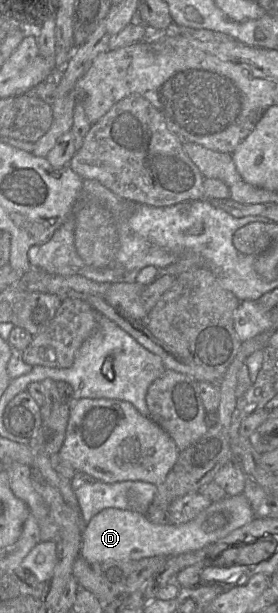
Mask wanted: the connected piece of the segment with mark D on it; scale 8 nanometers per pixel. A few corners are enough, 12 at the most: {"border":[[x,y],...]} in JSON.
{"border":[[243,494],[183,524],[107,508],[79,556],[100,564],[215,545],[254,518]]}

